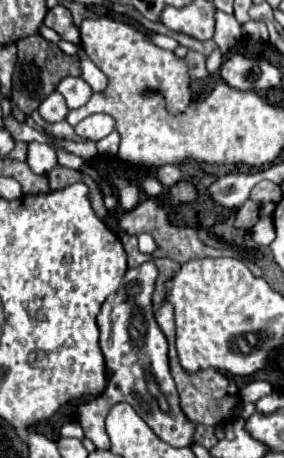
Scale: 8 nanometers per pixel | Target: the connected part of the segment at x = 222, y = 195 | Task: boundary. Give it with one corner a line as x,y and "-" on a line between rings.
230,173
224,177
218,177
208,189
206,195
226,207
226,209
238,209
244,205
244,201
250,197
252,187
260,181
260,175
244,175
244,173

